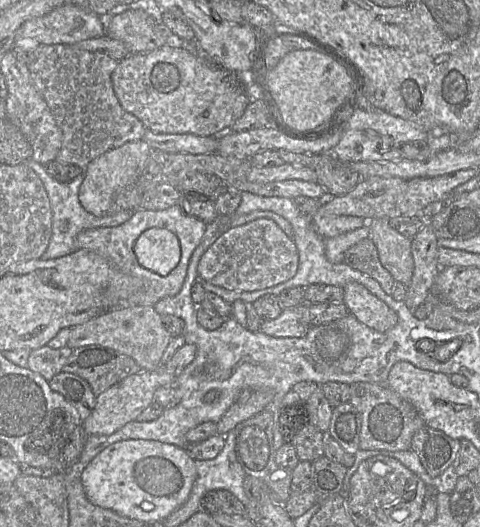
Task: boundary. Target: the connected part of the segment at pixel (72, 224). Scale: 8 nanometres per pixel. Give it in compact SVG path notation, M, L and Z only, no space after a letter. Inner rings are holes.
M34 160L24 162L39 177L47 192L52 210L52 236L46 251L40 259L55 259L75 251L75 238L83 230L98 227L115 227L123 224L131 218L135 211L120 211L114 214L98 217L87 212L78 199L79 188L85 176L85 169L81 175L77 176L68 183L61 183L52 178L44 169L44 166Z

